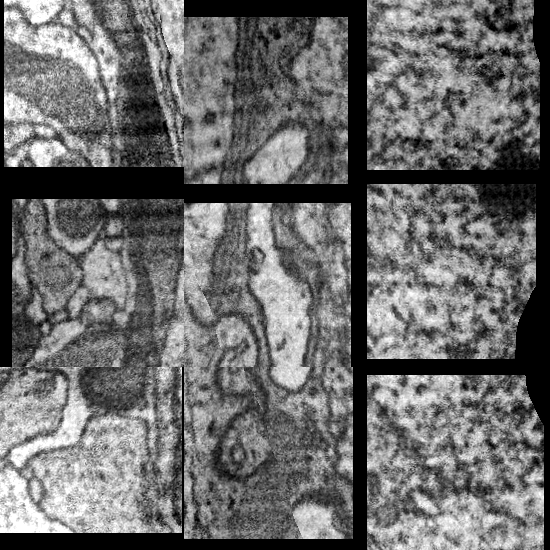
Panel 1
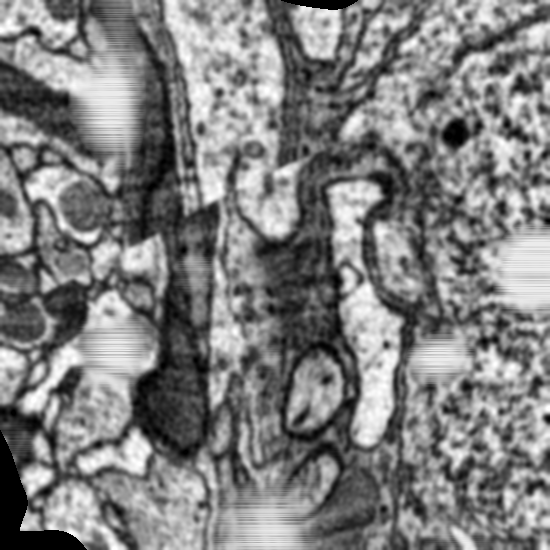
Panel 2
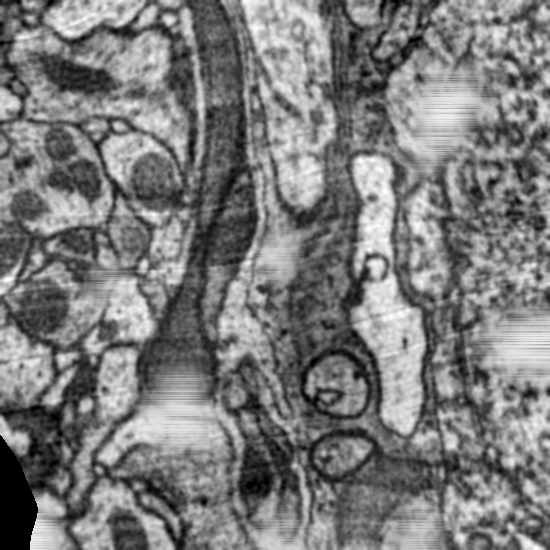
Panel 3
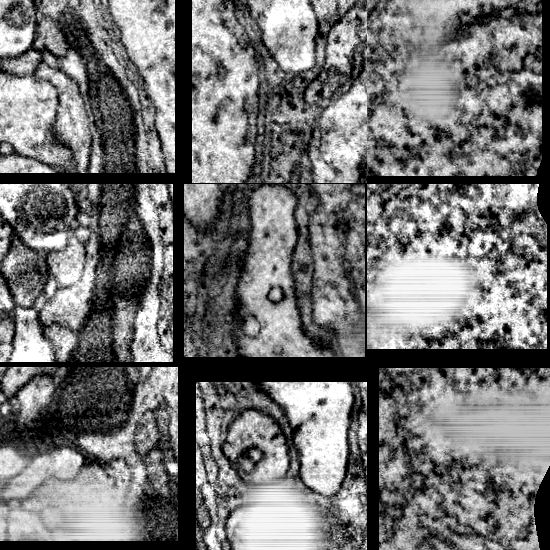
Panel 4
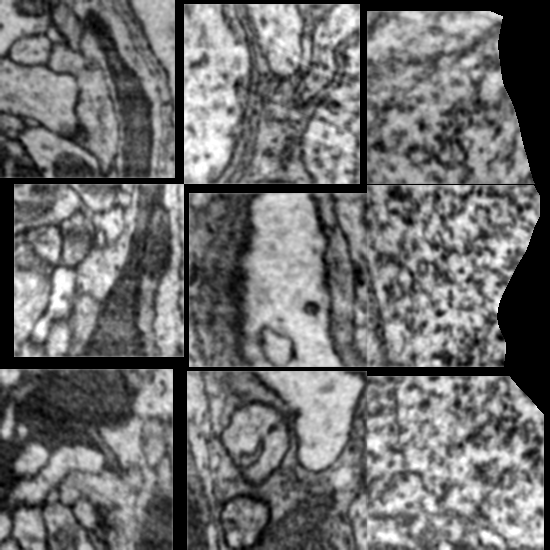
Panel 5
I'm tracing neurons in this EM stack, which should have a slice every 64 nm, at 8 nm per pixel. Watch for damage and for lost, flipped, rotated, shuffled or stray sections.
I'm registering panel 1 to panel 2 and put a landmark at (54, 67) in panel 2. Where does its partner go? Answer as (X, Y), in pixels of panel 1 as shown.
(40, 39)

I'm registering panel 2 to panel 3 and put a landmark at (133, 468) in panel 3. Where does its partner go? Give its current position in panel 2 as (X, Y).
(106, 483)

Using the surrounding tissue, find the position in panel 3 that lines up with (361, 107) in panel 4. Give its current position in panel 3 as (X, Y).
(424, 70)

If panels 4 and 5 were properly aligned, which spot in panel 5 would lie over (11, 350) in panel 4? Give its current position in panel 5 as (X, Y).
(45, 310)

